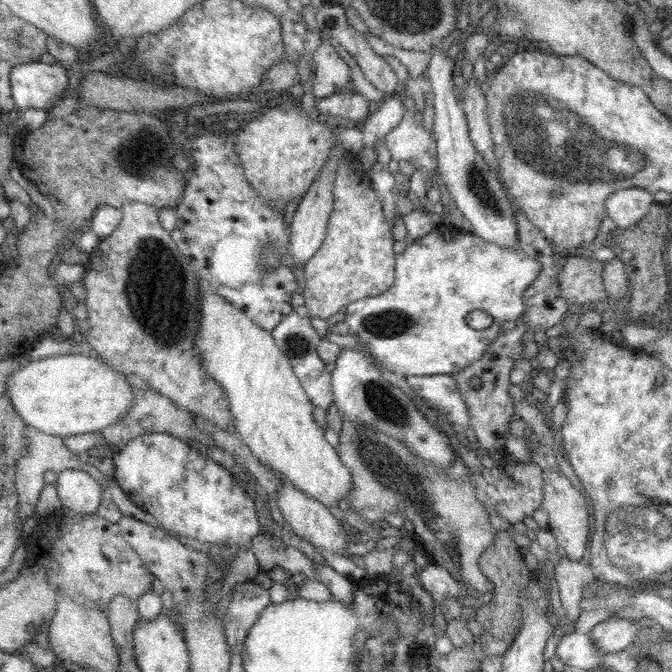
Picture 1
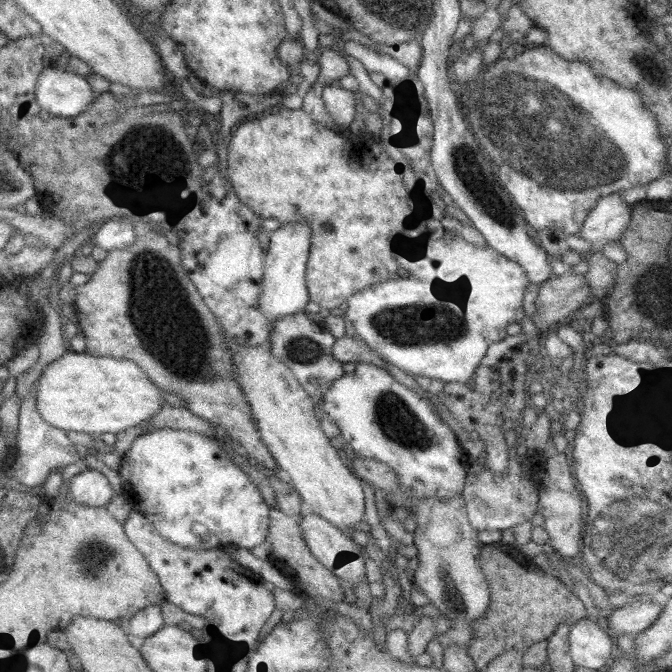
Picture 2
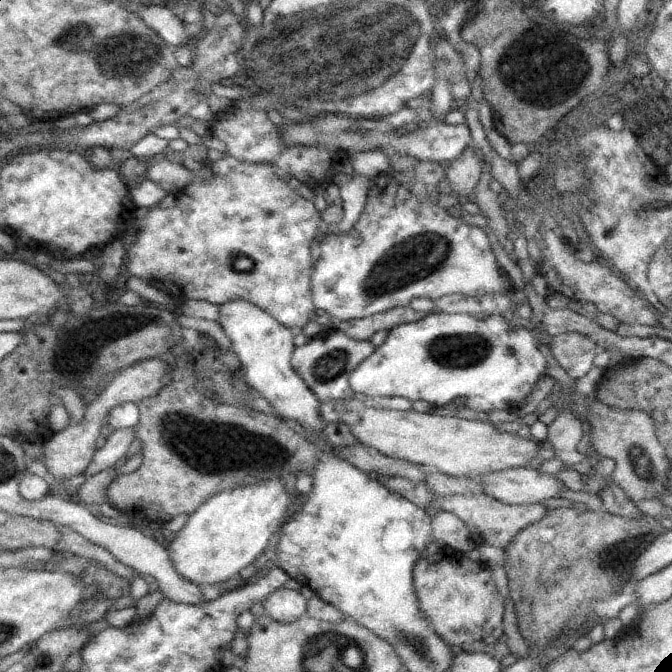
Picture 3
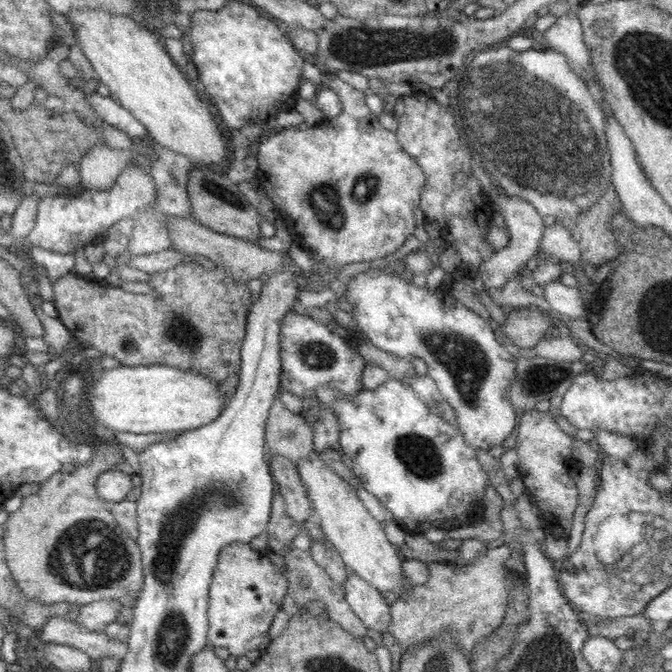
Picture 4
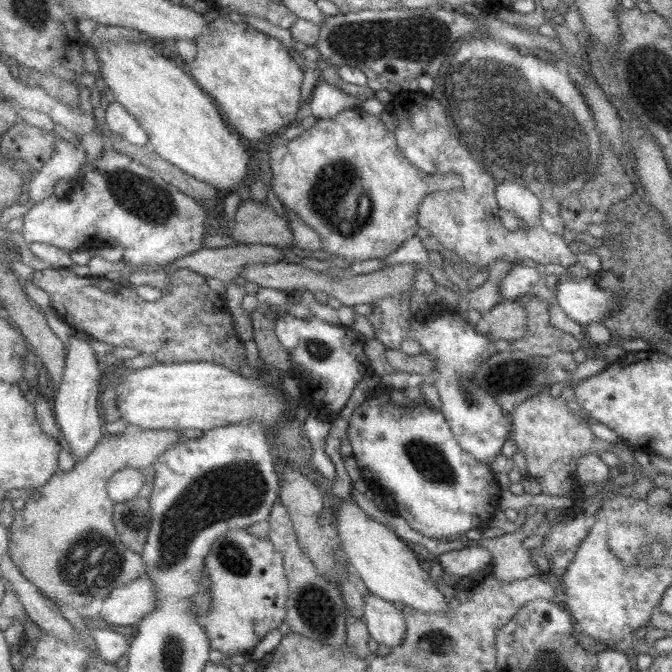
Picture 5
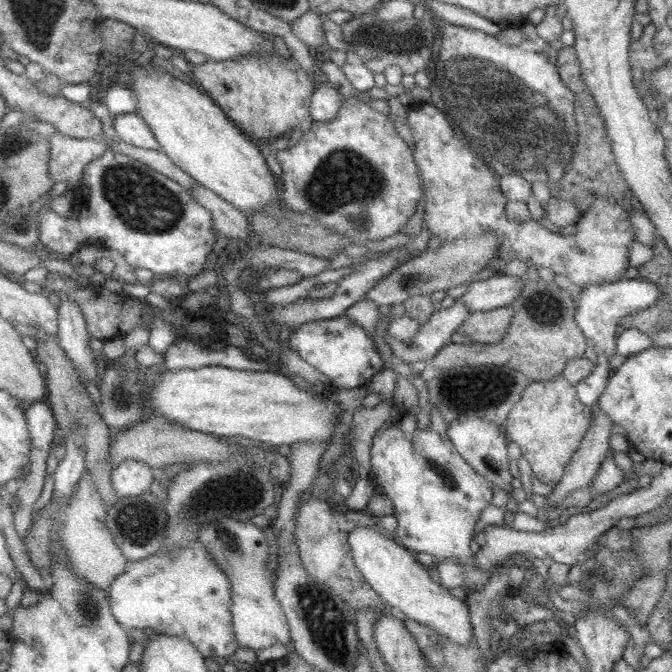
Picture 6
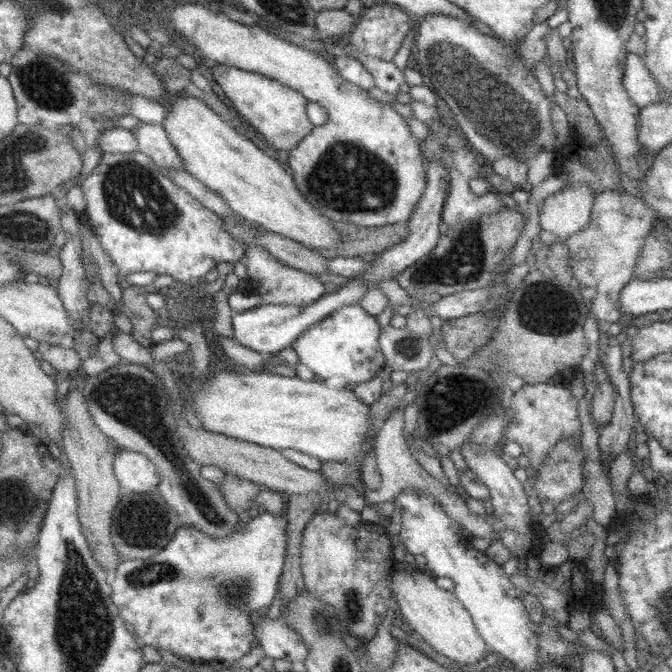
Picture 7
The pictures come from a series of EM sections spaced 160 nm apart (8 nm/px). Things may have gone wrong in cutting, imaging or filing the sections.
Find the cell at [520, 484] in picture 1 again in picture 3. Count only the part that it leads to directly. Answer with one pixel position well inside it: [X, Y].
[573, 351]

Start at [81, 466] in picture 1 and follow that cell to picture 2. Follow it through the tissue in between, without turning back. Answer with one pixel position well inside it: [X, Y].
[41, 448]

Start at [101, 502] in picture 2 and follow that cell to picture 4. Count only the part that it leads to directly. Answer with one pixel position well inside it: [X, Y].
[113, 487]

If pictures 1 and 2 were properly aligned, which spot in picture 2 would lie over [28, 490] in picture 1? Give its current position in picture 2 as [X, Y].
[34, 488]

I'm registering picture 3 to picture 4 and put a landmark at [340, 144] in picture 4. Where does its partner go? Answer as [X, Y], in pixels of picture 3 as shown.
[197, 200]

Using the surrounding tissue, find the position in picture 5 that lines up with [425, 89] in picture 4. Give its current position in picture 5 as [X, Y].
[418, 85]

